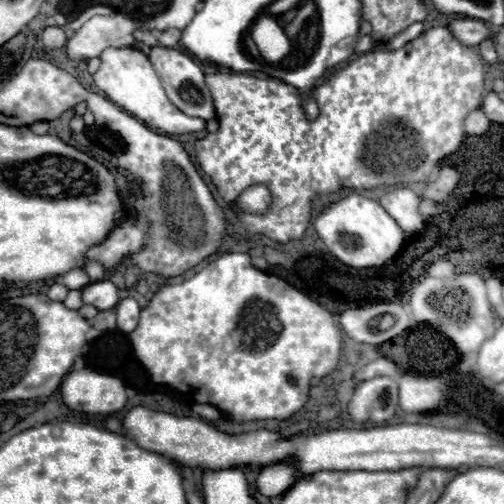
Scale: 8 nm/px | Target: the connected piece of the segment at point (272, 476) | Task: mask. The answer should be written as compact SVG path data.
M288 462L264 466L256 478L256 488L264 496L282 496L294 484L294 468Z

